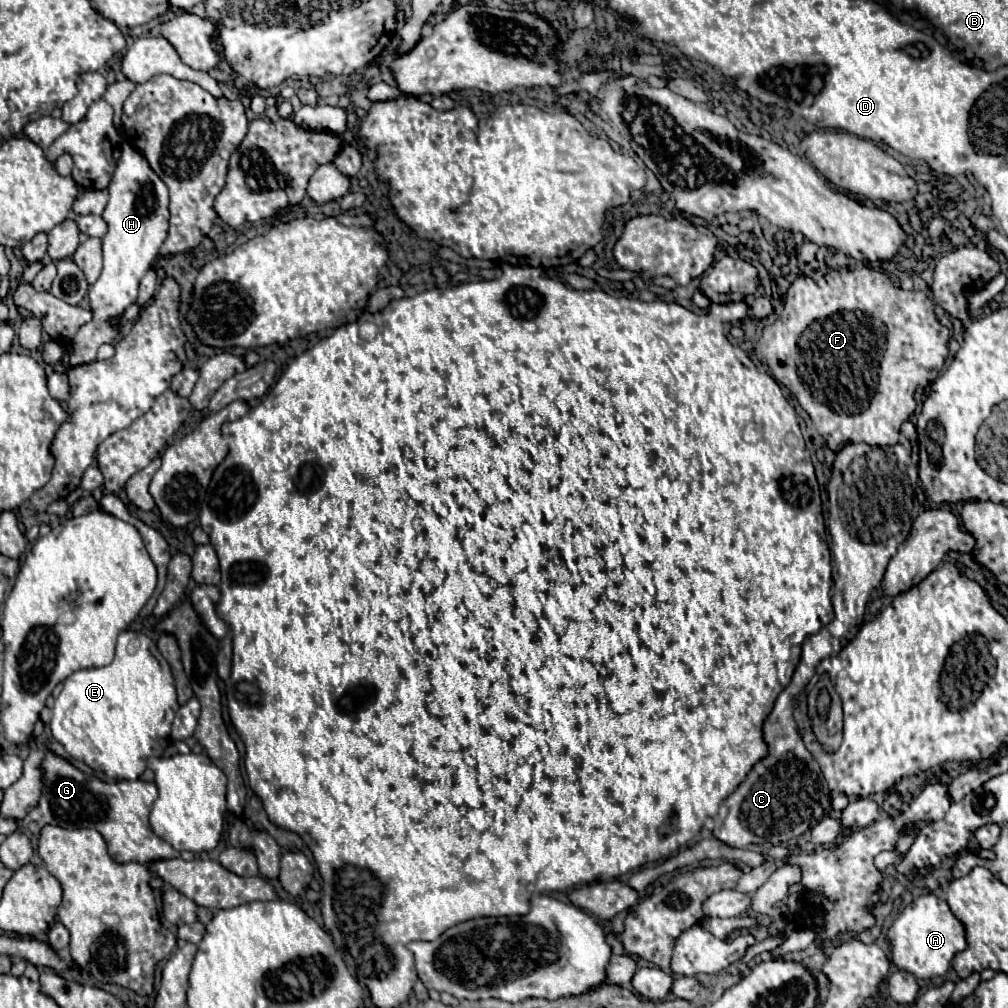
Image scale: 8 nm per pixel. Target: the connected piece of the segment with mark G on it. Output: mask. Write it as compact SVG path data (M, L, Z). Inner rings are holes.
M46 751L42 763L42 795L38 805L22 819L22 829L28 833L30 841L36 845L40 829L44 825L58 825L72 829L76 827L90 827L98 829L108 845L108 853L116 863L150 863L154 859L172 859L180 857L180 853L168 845L164 839L152 833L148 825L148 815L153 800L156 800L158 789L154 782L141 779L134 781L120 780L106 783L97 777L86 777L78 771L70 761L64 757Z

